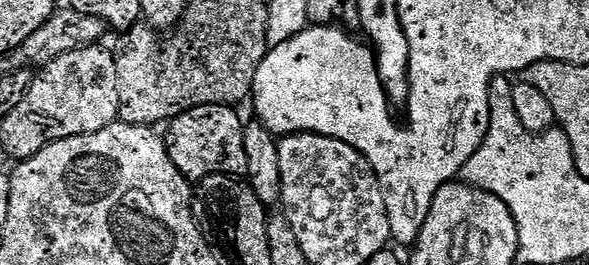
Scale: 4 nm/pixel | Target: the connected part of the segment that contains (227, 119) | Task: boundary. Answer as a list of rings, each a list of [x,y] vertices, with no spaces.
[[[214,104],[194,108],[170,121],[166,129],[168,132],[165,132],[167,153],[173,166],[177,166],[188,181],[201,182],[207,176],[247,176],[243,137],[245,124],[239,121],[235,111],[234,107],[226,104]]]

